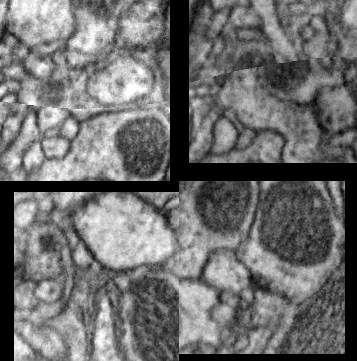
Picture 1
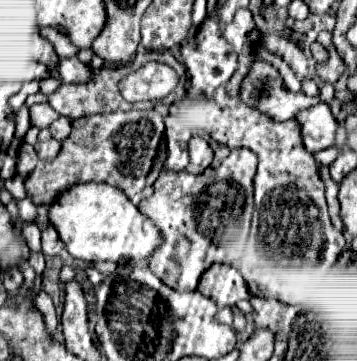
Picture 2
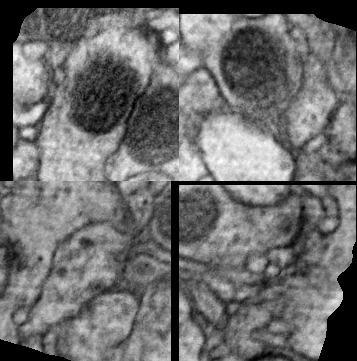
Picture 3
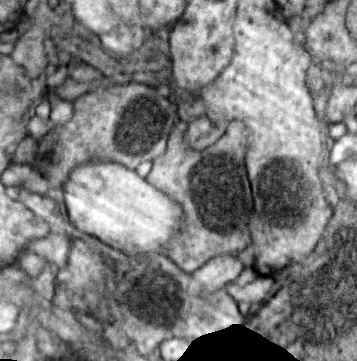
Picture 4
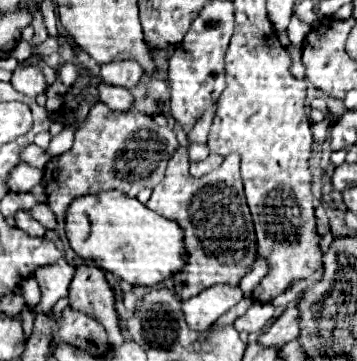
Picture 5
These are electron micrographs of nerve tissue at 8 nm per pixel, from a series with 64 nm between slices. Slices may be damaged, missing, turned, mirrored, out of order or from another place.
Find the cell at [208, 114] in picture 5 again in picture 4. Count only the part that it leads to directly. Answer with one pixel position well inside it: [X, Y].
[187, 111]

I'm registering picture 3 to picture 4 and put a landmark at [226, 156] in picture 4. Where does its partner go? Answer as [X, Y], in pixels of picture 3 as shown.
[139, 154]

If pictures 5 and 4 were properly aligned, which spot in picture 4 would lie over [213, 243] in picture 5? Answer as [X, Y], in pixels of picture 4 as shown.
[213, 216]

